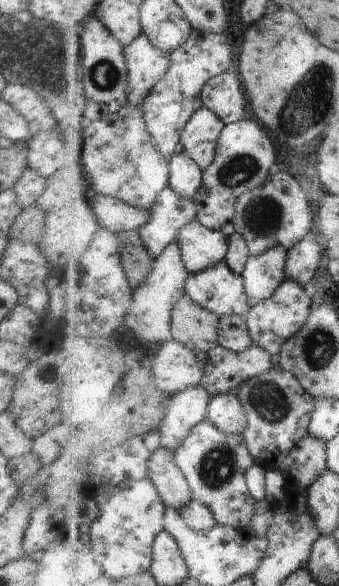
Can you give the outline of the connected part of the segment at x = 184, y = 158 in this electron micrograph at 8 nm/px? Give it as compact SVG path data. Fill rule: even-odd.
M180 148L170 160L172 167L170 187L181 196L196 200L201 187L204 187L204 169L192 156Z

